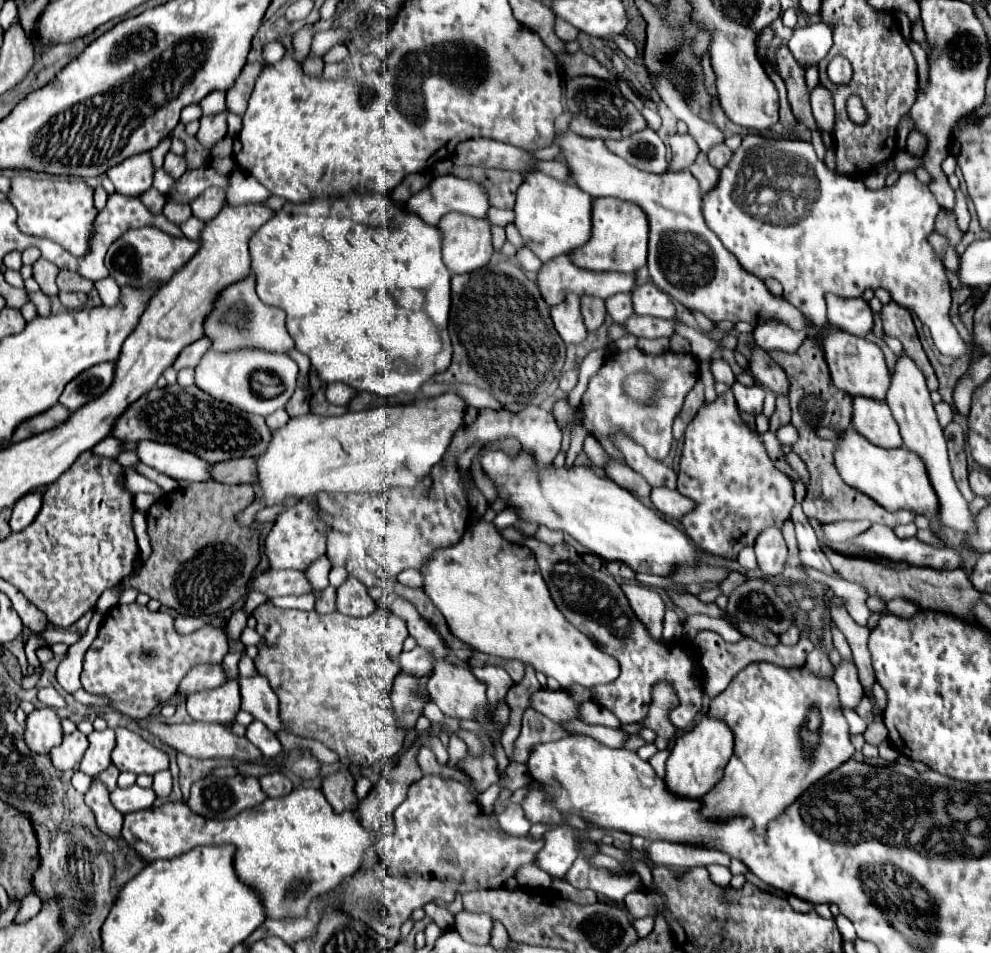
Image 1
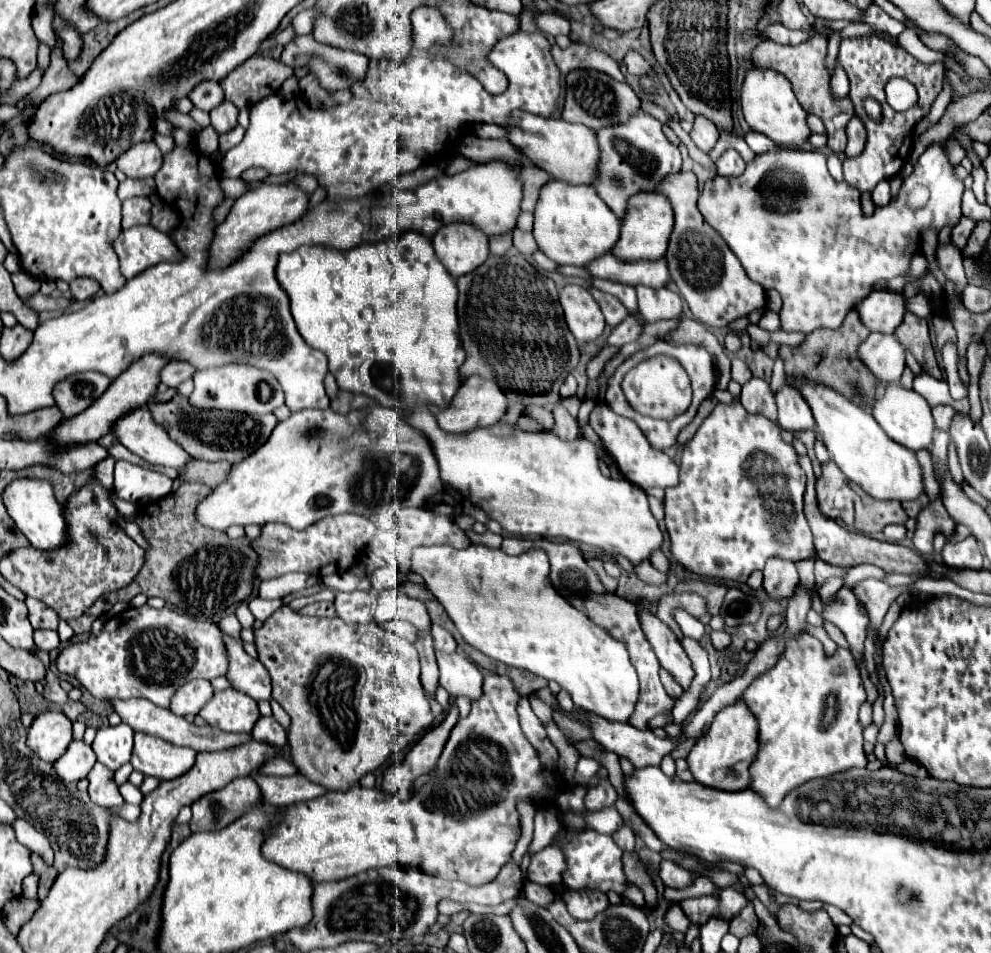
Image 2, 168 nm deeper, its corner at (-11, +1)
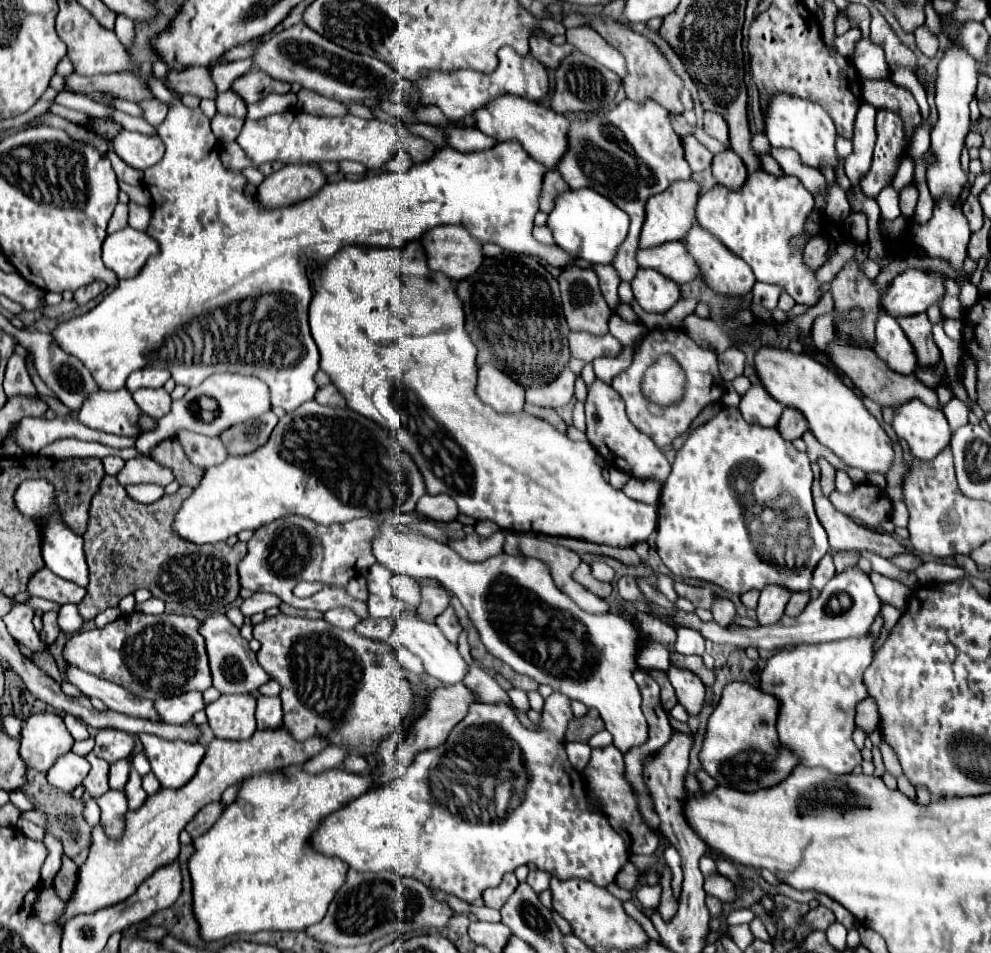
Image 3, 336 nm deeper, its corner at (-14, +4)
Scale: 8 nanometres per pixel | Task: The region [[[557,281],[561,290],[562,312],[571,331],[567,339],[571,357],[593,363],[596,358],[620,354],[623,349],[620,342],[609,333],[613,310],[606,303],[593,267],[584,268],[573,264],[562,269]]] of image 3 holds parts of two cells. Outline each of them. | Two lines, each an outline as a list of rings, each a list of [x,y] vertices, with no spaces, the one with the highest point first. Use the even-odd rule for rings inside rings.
[[[573,264],[562,269],[557,281],[561,290],[562,312],[570,331],[588,332],[598,336],[609,333],[609,320],[613,310],[606,303],[593,267],[584,268]]]
[[[571,331],[567,345],[571,357],[584,360],[585,363],[593,363],[594,359],[600,357],[617,356],[623,349],[610,333],[598,336],[588,332]]]

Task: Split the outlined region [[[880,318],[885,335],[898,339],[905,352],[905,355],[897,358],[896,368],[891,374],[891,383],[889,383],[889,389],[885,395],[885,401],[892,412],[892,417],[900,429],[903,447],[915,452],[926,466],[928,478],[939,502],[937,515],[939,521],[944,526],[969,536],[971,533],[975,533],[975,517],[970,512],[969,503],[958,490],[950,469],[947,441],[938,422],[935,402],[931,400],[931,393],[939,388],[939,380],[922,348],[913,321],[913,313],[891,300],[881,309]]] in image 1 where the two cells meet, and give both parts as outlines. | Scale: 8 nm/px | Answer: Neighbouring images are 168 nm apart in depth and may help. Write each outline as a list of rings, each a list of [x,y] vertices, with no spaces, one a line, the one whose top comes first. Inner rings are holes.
[[[891,300],[881,309],[880,318],[882,319],[885,335],[898,339],[902,343],[905,356],[910,358],[922,372],[928,391],[931,393],[937,391],[939,380],[937,380],[927,354],[922,348],[923,346],[913,321],[913,313]]]
[[[905,355],[897,358],[896,368],[891,374],[891,383],[889,383],[885,401],[900,429],[904,449],[915,452],[926,466],[928,478],[939,502],[937,515],[939,521],[944,526],[962,532],[964,535],[969,536],[971,533],[975,533],[975,517],[970,512],[969,503],[958,490],[958,485],[956,485],[950,469],[947,441],[938,422],[935,402],[931,400],[931,392],[928,391],[922,372]]]

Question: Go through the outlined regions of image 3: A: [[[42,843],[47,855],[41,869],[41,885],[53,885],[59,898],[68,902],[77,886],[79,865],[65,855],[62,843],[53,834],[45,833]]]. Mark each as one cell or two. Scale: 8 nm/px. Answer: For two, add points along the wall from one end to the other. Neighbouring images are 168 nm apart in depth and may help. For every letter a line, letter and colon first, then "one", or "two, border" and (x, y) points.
A: two, border (64, 854), (61, 858), (59, 870), (53, 877), (53, 884)

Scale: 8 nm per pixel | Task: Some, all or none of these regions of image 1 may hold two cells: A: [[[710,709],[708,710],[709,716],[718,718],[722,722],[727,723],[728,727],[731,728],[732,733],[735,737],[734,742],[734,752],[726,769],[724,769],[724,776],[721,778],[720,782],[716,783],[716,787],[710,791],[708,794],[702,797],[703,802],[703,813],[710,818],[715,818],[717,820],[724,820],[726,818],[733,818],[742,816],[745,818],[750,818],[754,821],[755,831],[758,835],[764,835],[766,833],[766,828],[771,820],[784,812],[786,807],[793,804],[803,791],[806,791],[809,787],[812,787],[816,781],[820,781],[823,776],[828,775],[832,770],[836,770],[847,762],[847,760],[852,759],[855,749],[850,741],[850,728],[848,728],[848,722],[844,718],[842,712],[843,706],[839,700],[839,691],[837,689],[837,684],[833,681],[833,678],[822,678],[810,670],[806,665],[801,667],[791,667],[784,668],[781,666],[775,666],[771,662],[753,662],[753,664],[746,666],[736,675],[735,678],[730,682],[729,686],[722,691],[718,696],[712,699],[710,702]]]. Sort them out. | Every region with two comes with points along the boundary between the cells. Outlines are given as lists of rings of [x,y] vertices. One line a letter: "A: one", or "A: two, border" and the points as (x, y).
A: one

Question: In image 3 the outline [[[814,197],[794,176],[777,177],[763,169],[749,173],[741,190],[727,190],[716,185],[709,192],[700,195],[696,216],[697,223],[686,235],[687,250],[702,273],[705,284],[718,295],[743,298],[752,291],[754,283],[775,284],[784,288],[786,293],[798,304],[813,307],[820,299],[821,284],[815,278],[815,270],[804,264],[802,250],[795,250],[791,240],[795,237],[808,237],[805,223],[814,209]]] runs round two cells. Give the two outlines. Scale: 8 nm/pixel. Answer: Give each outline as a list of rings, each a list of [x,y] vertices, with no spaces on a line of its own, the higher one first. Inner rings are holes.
[[[760,169],[749,173],[741,190],[732,191],[716,185],[709,192],[700,195],[696,208],[697,223],[722,242],[727,250],[750,265],[759,283],[781,286],[796,303],[813,307],[819,302],[821,284],[815,278],[815,270],[810,270],[804,264],[803,251],[795,250],[791,240],[798,236],[808,237],[804,225],[814,209],[814,199],[813,194],[804,188],[798,178],[789,175],[777,177]]]
[[[695,223],[689,234],[686,235],[685,241],[687,250],[698,263],[703,281],[717,295],[743,298],[748,292],[752,291],[757,280],[750,265],[746,265],[742,258],[727,250],[726,246],[722,245],[722,242],[718,241],[712,234],[707,233],[700,226],[700,223]]]

